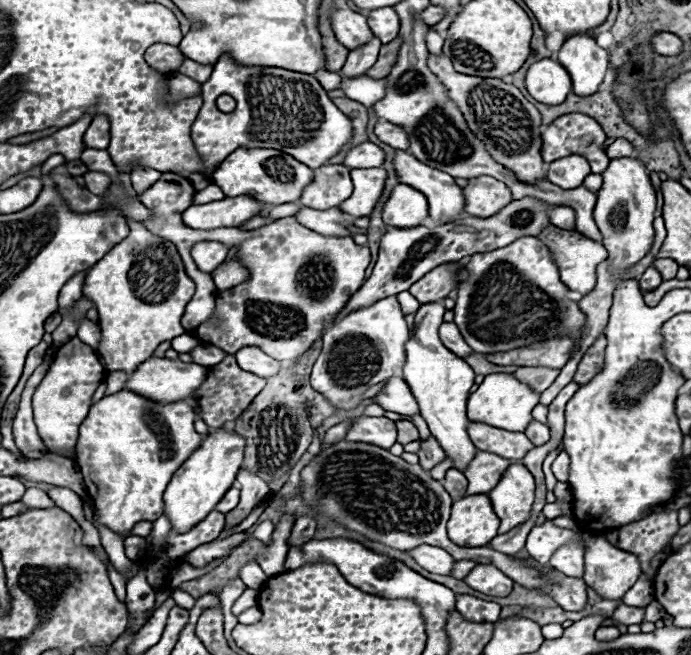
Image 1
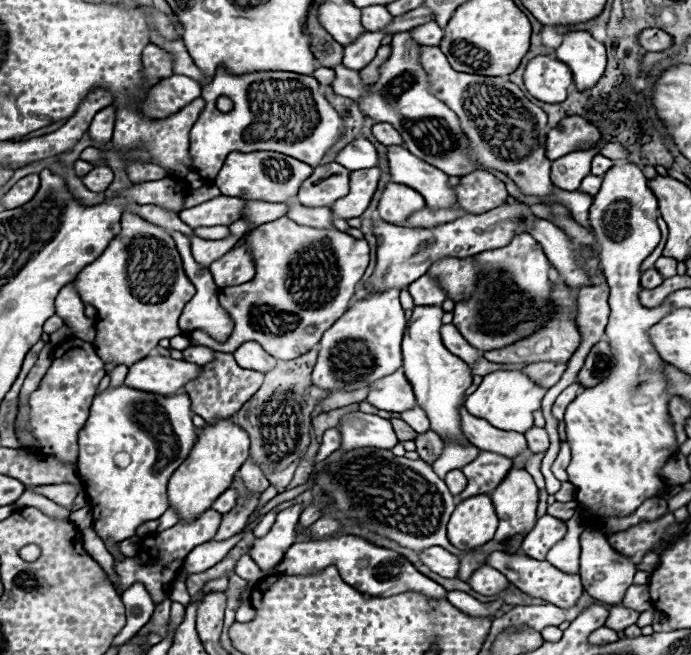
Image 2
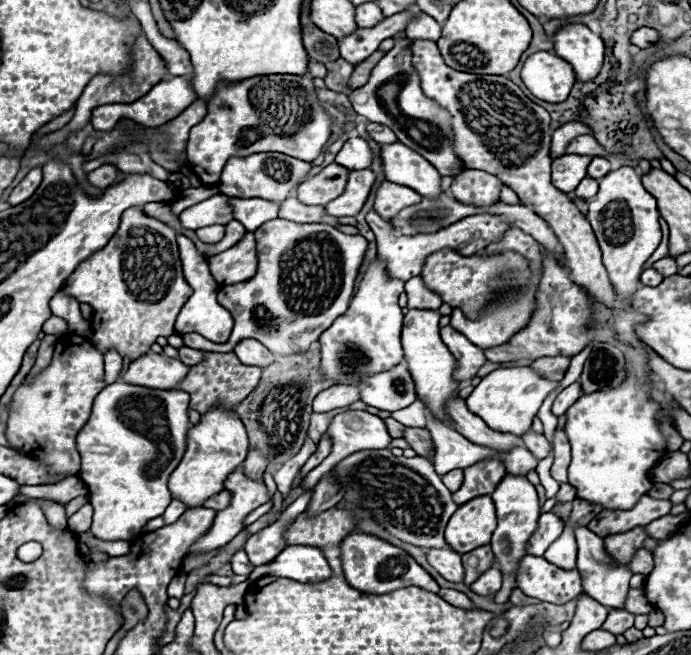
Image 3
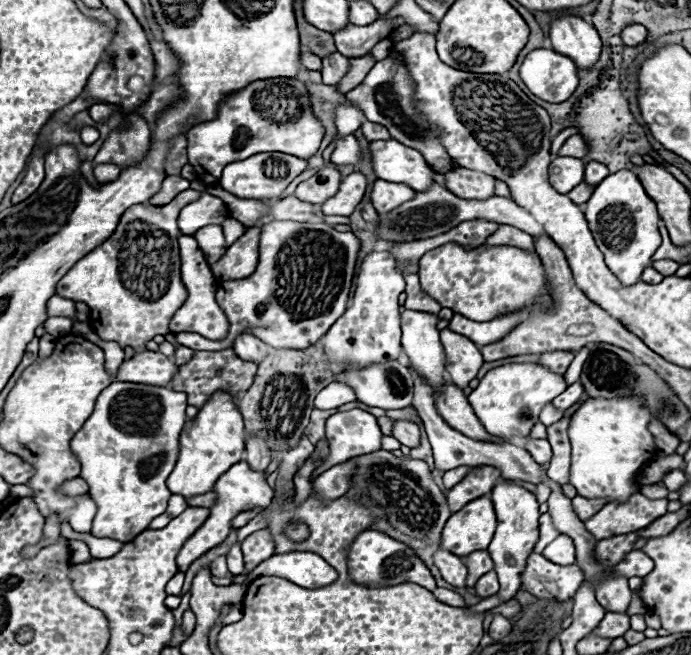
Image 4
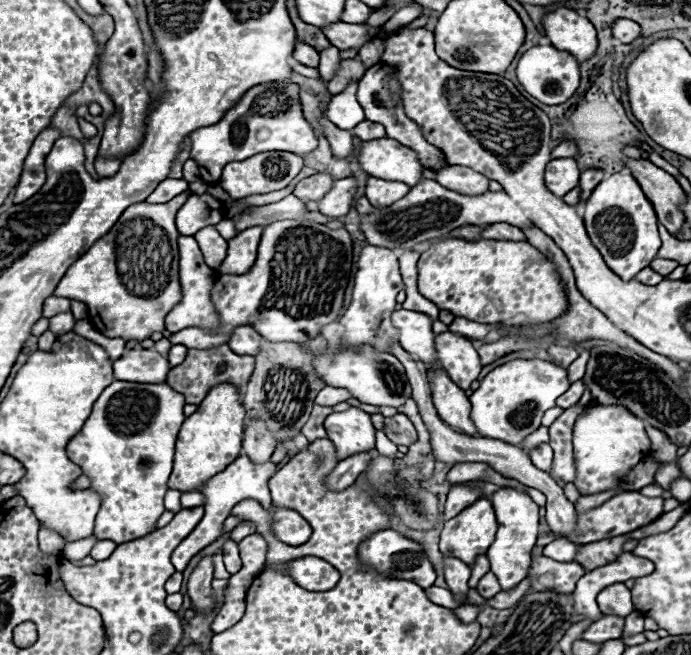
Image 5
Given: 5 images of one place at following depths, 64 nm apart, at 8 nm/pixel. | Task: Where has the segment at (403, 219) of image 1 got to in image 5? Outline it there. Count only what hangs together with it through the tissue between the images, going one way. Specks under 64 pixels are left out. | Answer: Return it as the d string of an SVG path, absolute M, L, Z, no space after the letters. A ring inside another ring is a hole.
M370 176L366 180L366 198L370 200L372 206L388 206L408 194L410 186L404 182L392 182L392 180L382 180Z

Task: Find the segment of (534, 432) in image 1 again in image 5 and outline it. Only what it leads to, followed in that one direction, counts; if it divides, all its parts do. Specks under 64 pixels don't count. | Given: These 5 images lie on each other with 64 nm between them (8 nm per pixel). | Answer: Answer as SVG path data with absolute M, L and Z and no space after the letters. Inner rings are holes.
M548 444L534 448L530 452L530 458L532 458L532 464L536 464L536 468L544 468L544 472L552 470L552 448Z

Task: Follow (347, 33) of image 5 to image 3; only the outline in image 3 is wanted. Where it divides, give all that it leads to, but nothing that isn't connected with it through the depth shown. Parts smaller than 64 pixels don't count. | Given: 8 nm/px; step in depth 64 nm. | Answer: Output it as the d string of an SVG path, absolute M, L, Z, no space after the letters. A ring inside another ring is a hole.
M398 12L394 16L384 18L380 24L376 24L372 28L358 28L356 32L344 36L344 40L338 40L342 58L352 64L366 60L372 52L378 50L378 44L382 40L392 38L396 32L406 30L406 22L408 22L408 14Z

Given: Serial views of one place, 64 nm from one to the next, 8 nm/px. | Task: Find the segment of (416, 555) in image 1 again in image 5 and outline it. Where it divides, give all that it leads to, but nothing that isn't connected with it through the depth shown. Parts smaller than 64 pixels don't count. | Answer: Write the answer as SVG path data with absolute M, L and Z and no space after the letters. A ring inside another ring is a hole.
M444 558L444 576L448 590L456 598L456 602L462 606L466 604L468 596L468 580L470 580L470 566L464 564L458 558Z

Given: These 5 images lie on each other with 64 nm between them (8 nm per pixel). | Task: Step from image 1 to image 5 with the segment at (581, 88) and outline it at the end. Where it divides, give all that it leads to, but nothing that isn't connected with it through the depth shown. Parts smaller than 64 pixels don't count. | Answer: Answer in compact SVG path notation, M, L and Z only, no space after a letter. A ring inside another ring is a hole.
M560 6L544 14L542 26L546 30L546 36L552 40L552 46L556 46L558 50L568 50L578 58L578 62L588 60L598 46L594 26L588 22L588 18L570 8Z

